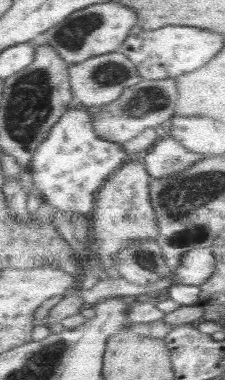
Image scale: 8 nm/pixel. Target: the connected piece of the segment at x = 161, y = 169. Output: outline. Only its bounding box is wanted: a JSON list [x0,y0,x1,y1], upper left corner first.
[144,135,202,178]

